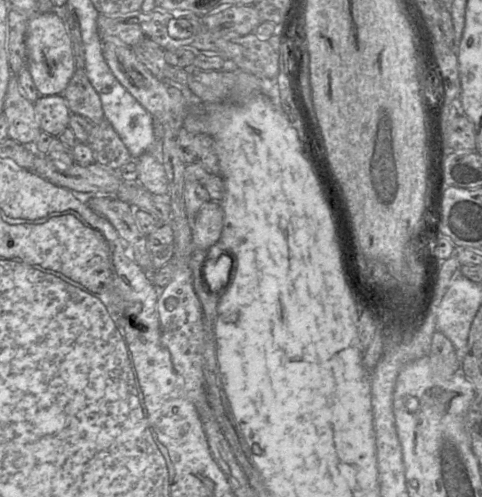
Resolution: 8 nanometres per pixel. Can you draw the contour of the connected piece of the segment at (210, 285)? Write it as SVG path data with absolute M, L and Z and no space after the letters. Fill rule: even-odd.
M219 241L207 250L203 262L203 283L210 293L221 298L233 279L234 271L235 259Z

